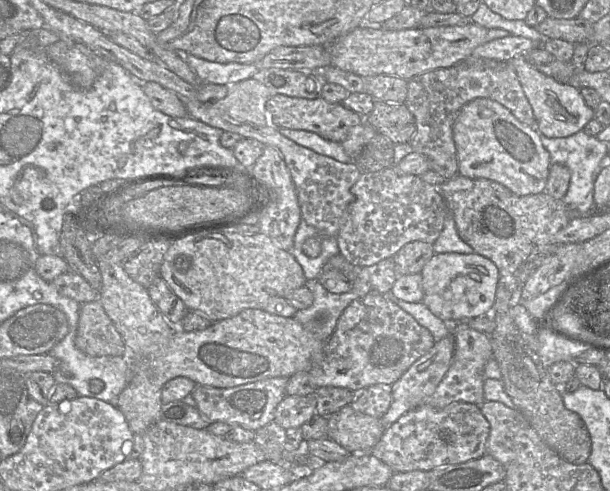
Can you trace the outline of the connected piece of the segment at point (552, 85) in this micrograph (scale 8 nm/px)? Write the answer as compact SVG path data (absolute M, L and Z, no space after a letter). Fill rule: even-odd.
M525 54L516 55L509 62L533 110L535 126L542 135L547 138L569 137L583 130L594 119L594 110L586 105L579 89L543 74L526 60Z

